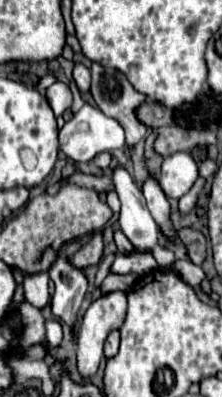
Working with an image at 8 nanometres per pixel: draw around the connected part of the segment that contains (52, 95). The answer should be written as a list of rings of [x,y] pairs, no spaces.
[[[62,81],[54,83],[52,87],[46,89],[46,99],[52,107],[52,111],[56,113],[56,117],[60,117],[66,109],[70,109],[72,105],[72,93],[70,93],[70,87]]]

